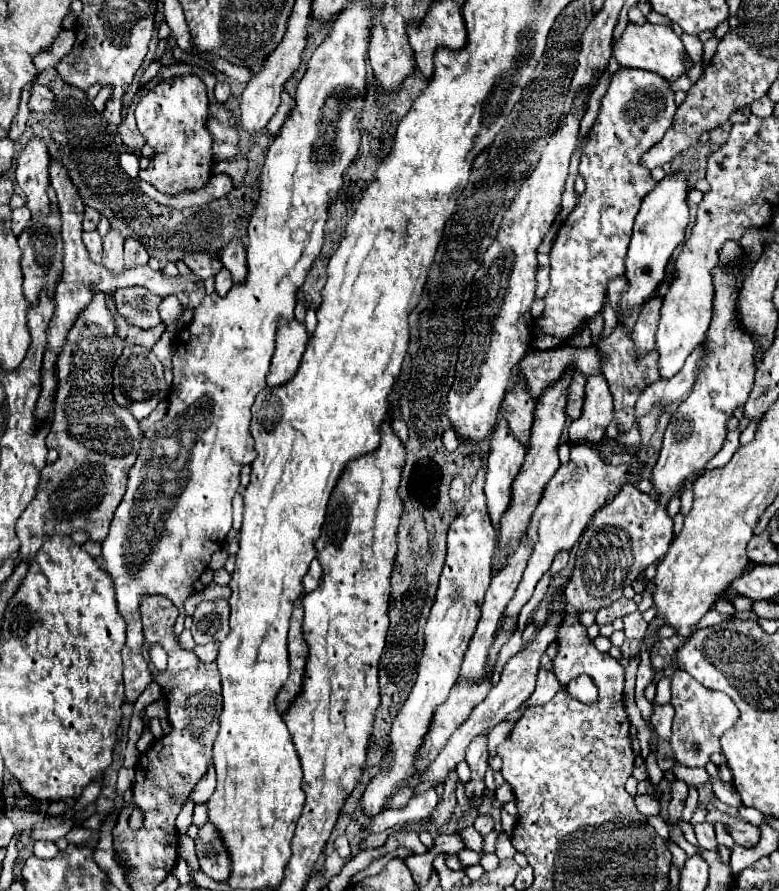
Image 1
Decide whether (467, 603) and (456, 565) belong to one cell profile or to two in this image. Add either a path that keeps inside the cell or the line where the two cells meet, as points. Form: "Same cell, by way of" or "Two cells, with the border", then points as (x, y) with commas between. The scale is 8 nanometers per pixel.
Same cell, by way of (458, 575)

